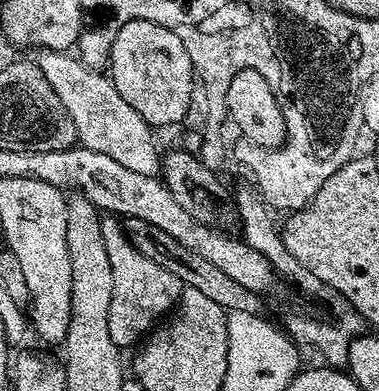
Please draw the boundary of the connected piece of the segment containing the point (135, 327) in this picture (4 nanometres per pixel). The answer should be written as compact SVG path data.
M103 218L102 232L104 245L108 245L108 261L112 261L112 306L108 309L108 333L112 333L112 341L118 348L133 348L163 318L161 315L166 310L169 312L182 298L183 284L170 271L134 247L117 218Z

